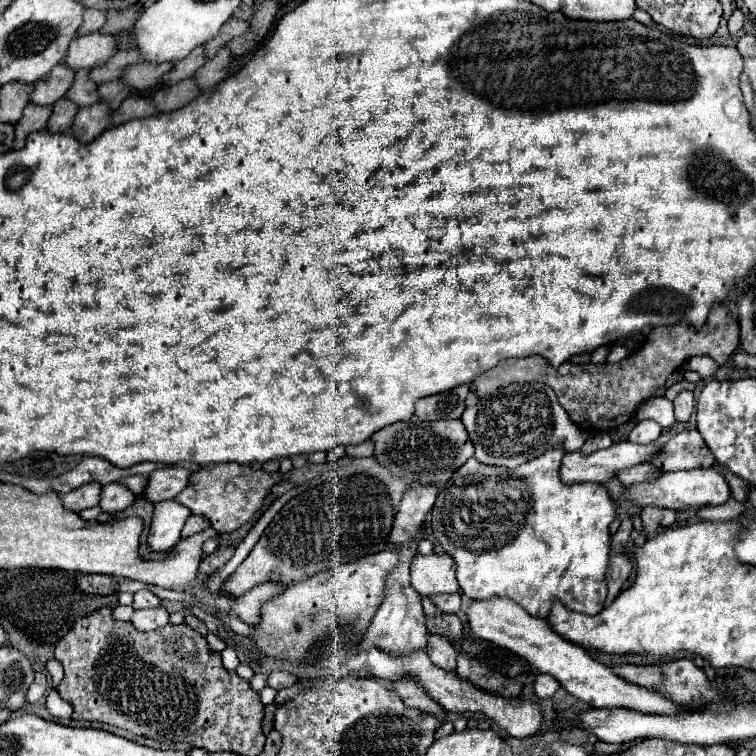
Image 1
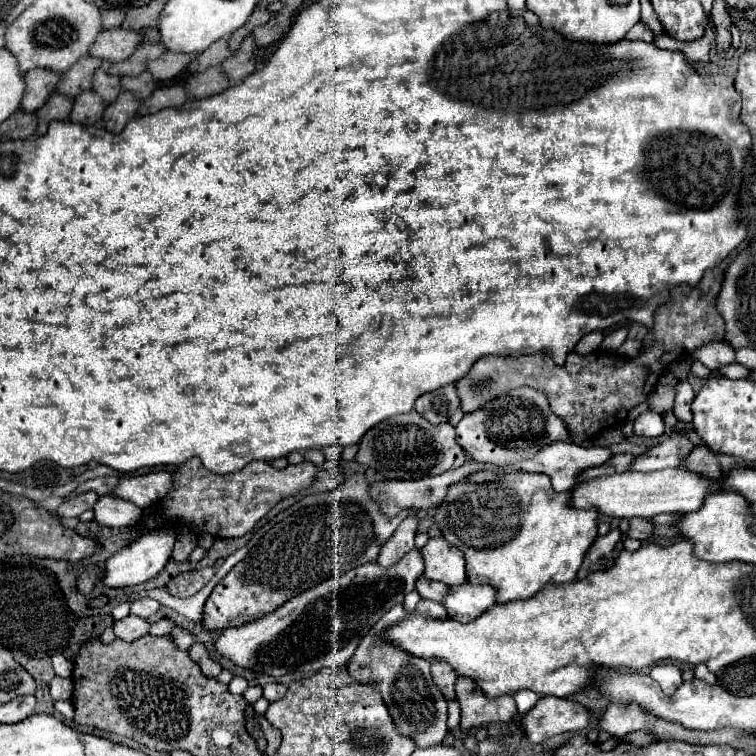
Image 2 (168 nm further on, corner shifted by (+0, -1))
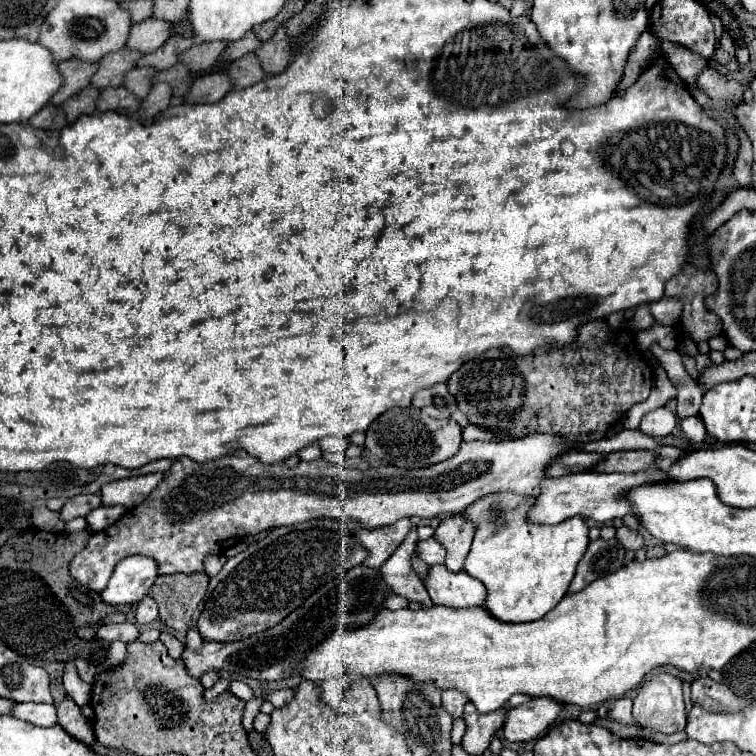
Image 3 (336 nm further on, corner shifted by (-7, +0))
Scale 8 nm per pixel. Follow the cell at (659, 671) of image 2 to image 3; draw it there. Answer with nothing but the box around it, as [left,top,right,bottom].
[635,674,687,734]

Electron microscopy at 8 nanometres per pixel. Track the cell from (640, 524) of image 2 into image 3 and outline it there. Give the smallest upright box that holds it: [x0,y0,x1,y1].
[615,526,643,550]

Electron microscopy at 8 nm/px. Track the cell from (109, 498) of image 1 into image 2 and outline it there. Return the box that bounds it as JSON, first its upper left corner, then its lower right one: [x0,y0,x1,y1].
[94,495,142,527]

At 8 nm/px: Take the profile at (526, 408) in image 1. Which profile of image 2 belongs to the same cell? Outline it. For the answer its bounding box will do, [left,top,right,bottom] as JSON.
[456,387,570,465]

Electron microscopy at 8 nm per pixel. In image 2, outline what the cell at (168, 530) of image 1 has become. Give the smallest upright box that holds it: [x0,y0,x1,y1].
[102,529,176,589]

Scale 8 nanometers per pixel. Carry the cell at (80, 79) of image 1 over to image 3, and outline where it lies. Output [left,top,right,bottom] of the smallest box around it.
[123,68,155,98]

